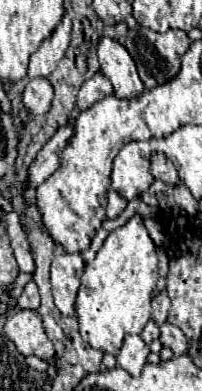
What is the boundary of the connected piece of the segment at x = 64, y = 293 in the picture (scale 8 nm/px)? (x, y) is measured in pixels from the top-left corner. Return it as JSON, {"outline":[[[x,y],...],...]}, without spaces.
{"outline":[[[61,245],[55,247],[55,259],[51,265],[51,285],[57,309],[63,315],[75,315],[75,297],[81,285],[85,261],[81,253],[67,253]]]}

